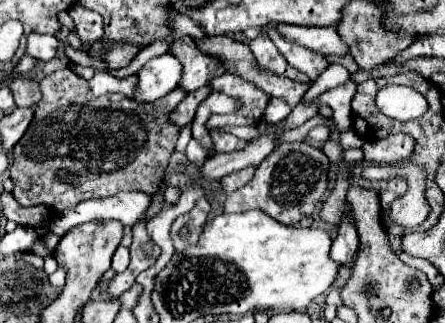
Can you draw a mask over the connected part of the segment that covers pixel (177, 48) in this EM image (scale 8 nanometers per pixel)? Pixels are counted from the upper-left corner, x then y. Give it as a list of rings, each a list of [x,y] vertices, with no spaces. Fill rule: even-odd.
[[[182,37],[170,45],[170,55],[174,55],[182,65],[182,79],[178,83],[184,91],[196,91],[204,85],[208,85],[214,77],[220,77],[224,67],[216,63],[216,59],[208,59],[208,55],[200,55],[196,51],[196,45],[192,43],[192,37]]]

